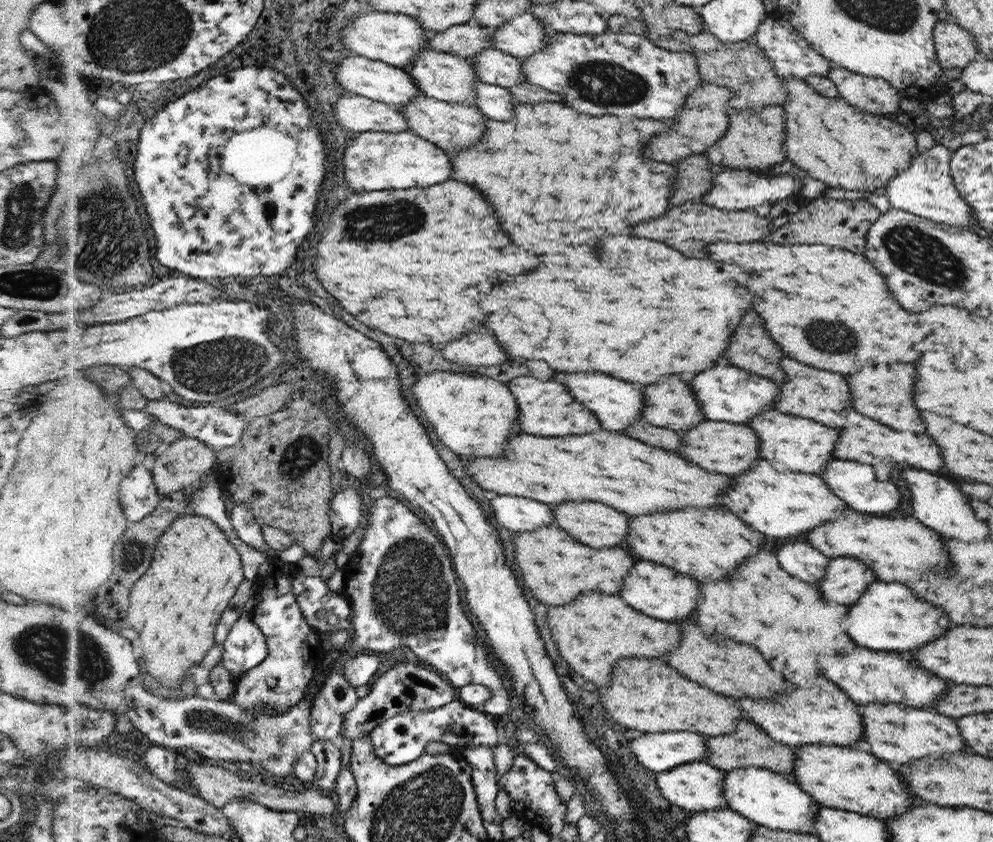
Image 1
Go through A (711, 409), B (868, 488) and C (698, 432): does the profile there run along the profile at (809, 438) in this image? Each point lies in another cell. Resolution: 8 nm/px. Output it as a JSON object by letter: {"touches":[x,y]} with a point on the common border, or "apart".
{"A":{"touches":[758,413]},"B":{"touches":[825,465]},"C":{"touches":[758,436]}}

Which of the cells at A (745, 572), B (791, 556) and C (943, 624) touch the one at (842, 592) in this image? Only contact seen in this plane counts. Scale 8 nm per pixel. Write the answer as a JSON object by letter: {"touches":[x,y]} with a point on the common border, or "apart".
{"A":{"touches":[827,600]},"B":{"touches":[826,572]},"C":{"touches":[863,593]}}

